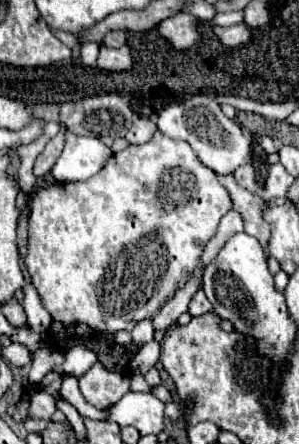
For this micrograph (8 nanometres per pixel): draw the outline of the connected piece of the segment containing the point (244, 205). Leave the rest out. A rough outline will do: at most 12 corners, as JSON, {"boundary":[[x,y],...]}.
{"boundary":[[232,174],[218,176],[230,192],[232,210],[244,232],[268,248],[270,226],[262,218],[264,200],[244,190]]}

